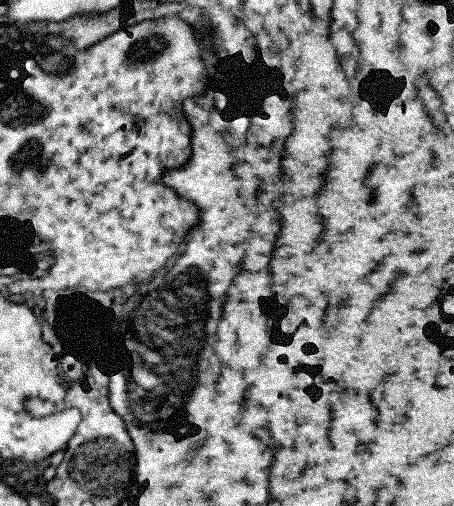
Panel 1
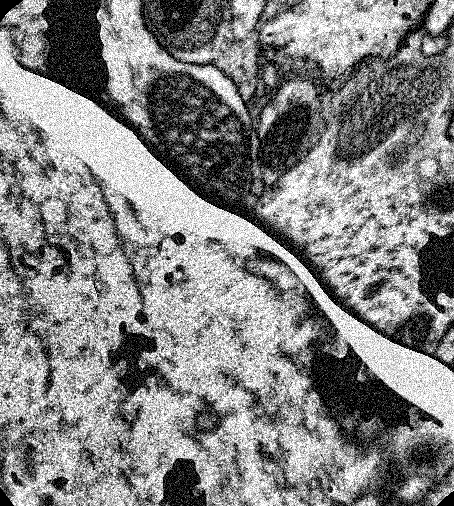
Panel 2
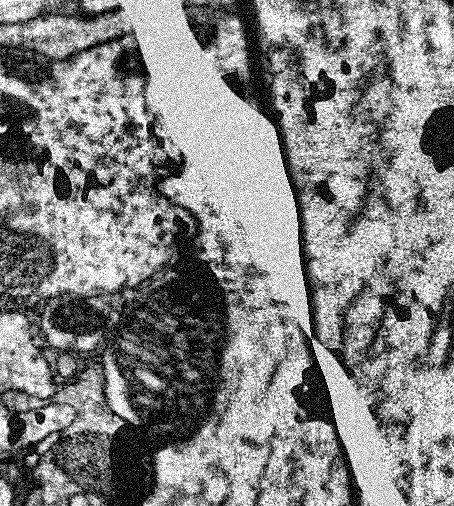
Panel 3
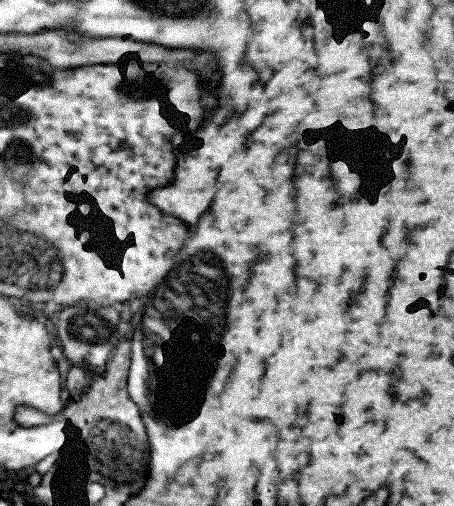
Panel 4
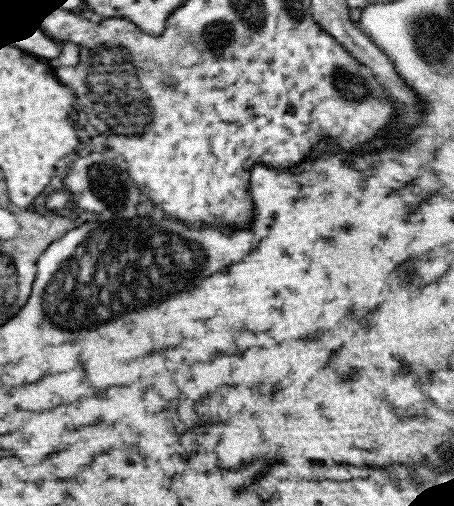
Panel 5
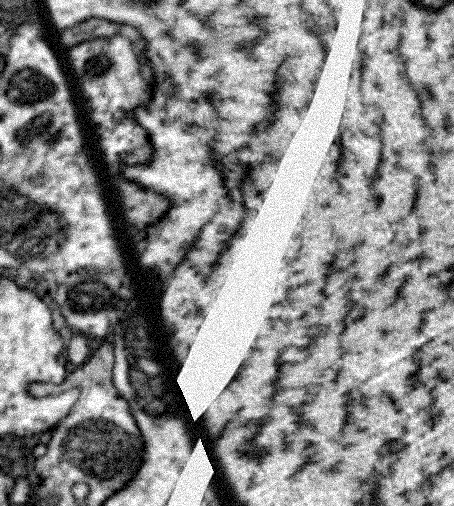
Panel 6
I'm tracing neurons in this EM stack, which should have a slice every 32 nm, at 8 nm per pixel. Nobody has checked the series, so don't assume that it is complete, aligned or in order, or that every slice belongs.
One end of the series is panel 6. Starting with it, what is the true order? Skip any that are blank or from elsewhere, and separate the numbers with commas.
6, 1, 4, 3, 5, 2

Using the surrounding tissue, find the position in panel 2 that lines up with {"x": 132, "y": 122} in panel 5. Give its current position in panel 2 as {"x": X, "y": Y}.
{"x": 356, "y": 133}

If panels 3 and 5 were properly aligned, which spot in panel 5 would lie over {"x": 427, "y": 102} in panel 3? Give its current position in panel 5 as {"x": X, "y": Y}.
{"x": 434, "y": 318}

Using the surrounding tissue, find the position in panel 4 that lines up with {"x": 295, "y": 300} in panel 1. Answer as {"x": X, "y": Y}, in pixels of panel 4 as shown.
{"x": 322, "y": 282}

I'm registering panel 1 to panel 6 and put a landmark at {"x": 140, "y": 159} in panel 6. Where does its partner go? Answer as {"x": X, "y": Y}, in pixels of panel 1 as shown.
{"x": 178, "y": 161}

